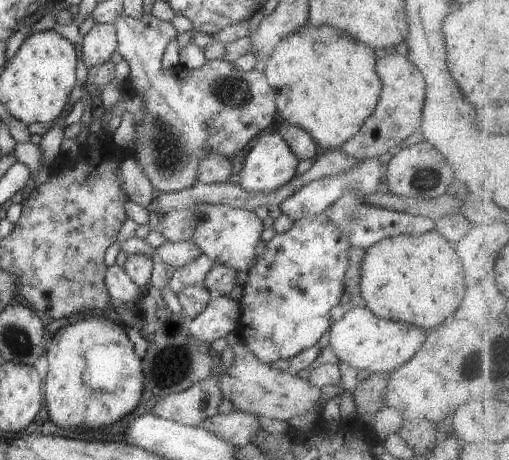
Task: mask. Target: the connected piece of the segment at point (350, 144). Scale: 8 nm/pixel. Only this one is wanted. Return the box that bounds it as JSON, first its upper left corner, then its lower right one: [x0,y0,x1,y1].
[338,52,426,161]

